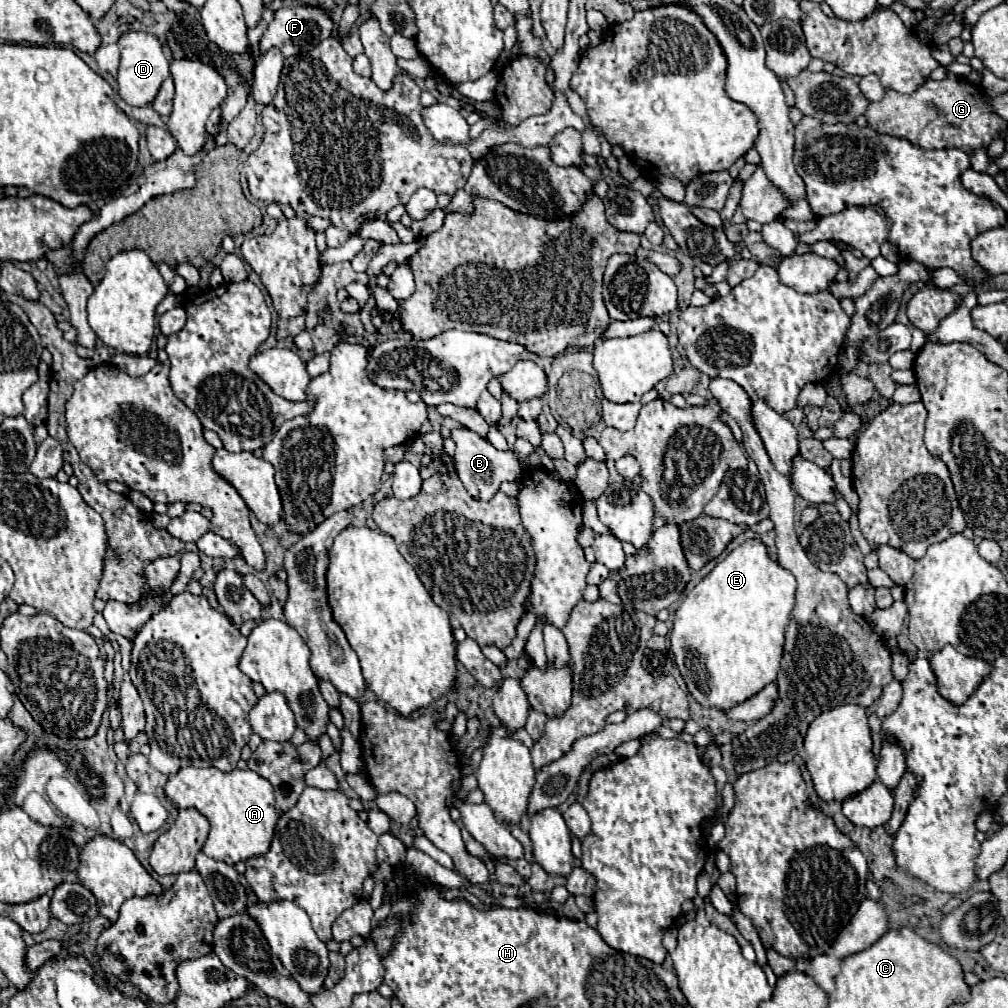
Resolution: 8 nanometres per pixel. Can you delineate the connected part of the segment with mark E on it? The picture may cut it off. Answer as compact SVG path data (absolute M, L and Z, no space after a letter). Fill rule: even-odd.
M751 539L731 551L725 561L717 563L717 567L685 597L675 611L671 651L689 693L699 705L727 711L751 699L765 685L775 681L779 673L779 661L783 657L785 627L789 625L791 611L795 607L795 587L795 577L769 557L767 547L761 541Z

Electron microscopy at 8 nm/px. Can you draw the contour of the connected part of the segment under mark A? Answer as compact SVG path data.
M183 767L177 775L169 777L165 793L177 809L193 807L209 819L211 831L203 847L203 853L207 857L235 865L239 861L267 853L279 811L275 809L273 785L267 779L259 777L255 771L235 769L231 773L223 773L215 767Z

